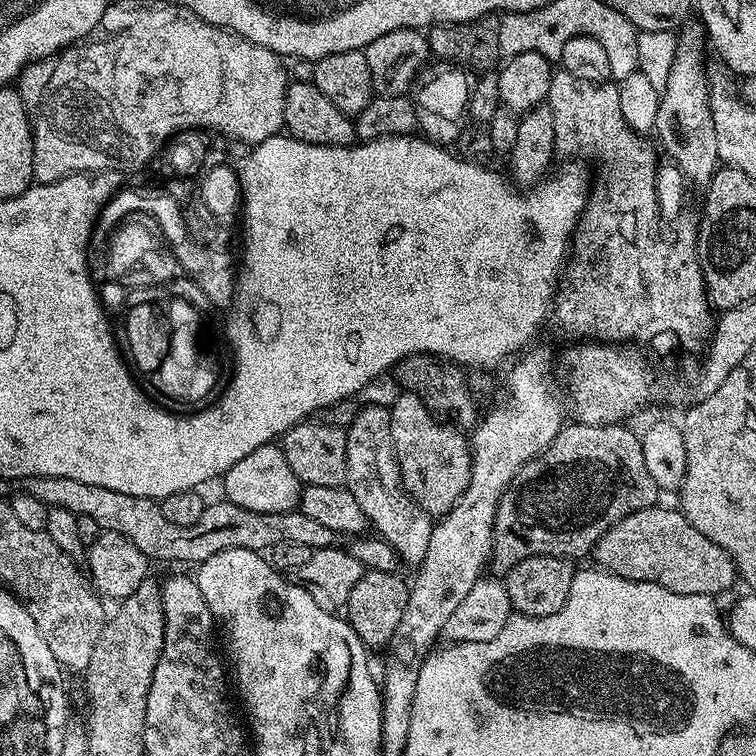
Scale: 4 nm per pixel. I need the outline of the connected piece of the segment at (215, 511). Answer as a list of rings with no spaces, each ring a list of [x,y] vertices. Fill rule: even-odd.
[[[25,476],[19,481],[19,484],[20,492],[38,498],[38,502],[47,504],[49,508],[61,508],[62,510],[70,510],[76,516],[94,518],[94,522],[98,522],[98,526],[103,531],[122,534],[122,538],[130,538],[130,542],[134,542],[134,546],[138,546],[138,550],[142,550],[142,554],[152,562],[177,560],[180,564],[199,566],[206,558],[214,558],[214,554],[222,554],[222,550],[237,548],[238,550],[250,550],[264,554],[282,542],[295,542],[302,546],[310,546],[315,550],[333,547],[338,540],[337,533],[326,530],[326,526],[321,526],[318,522],[306,518],[306,514],[302,514],[299,510],[283,512],[282,514],[262,514],[227,502],[209,503],[205,507],[202,518],[198,518],[198,522],[194,522],[194,526],[174,526],[174,522],[170,522],[163,516],[159,503],[147,496],[122,494],[118,490],[106,490],[106,486],[94,486],[90,482],[78,482],[78,478],[58,478],[57,476]]]

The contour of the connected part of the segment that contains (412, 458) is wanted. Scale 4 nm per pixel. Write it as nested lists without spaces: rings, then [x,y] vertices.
[[[413,392],[400,394],[390,404],[390,434],[396,451],[396,461],[400,467],[400,477],[412,500],[430,518],[445,516],[462,498],[472,473],[472,450],[470,440],[461,429],[437,417]]]

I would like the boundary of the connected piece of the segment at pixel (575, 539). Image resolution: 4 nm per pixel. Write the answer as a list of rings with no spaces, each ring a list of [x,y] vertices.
[[[620,422],[616,424],[565,423],[564,427],[560,429],[560,432],[554,438],[554,442],[550,442],[550,446],[546,451],[535,456],[529,464],[522,466],[522,470],[510,482],[510,486],[504,491],[502,498],[498,502],[496,521],[494,522],[494,530],[492,531],[492,558],[490,568],[491,571],[496,571],[493,573],[507,574],[518,562],[522,562],[526,558],[534,558],[535,556],[577,558],[576,556],[584,556],[587,552],[589,555],[595,549],[596,543],[602,538],[602,534],[606,534],[606,530],[613,528],[623,516],[629,516],[643,508],[651,508],[657,503],[656,495],[658,495],[658,489],[654,478],[650,478],[650,470],[646,470],[646,457],[642,455],[640,436],[624,427],[628,426]]]

